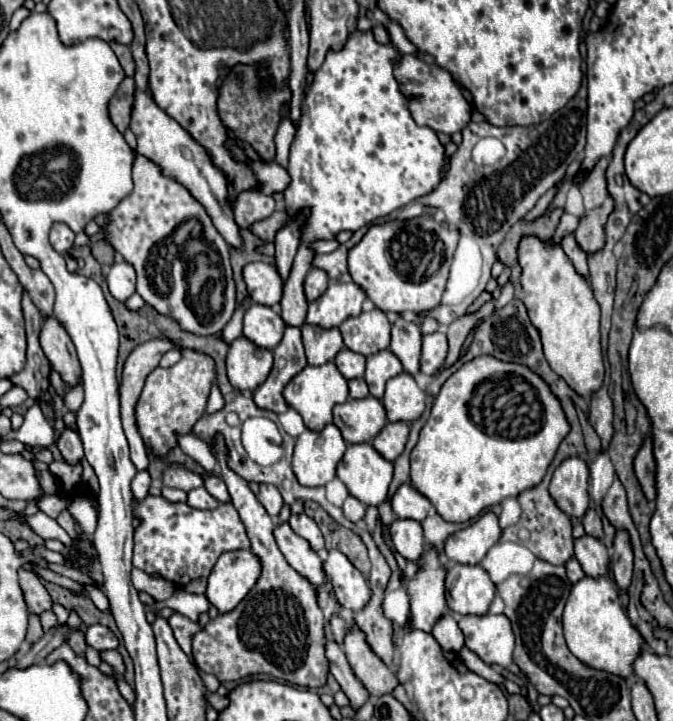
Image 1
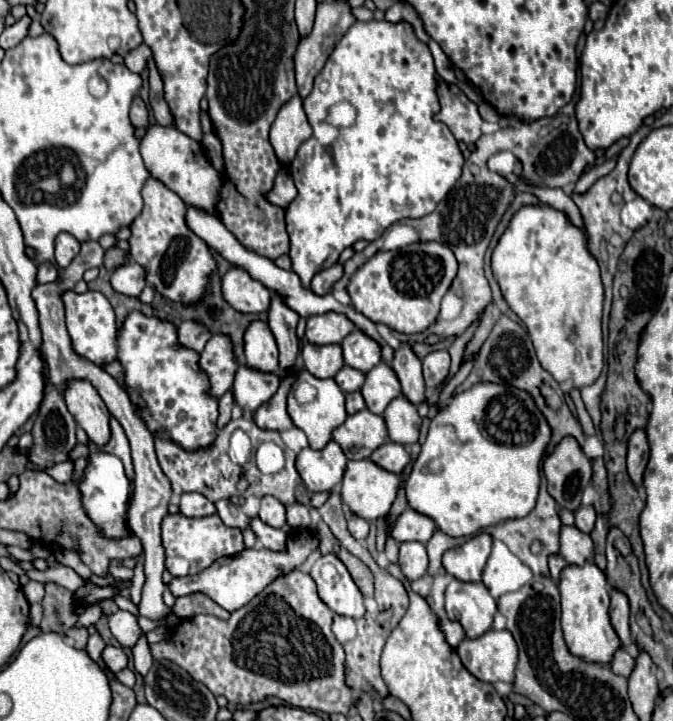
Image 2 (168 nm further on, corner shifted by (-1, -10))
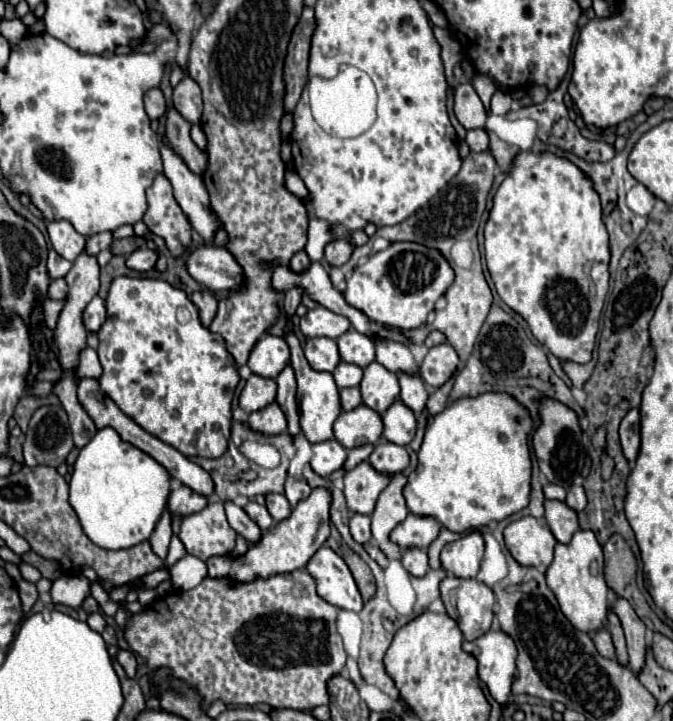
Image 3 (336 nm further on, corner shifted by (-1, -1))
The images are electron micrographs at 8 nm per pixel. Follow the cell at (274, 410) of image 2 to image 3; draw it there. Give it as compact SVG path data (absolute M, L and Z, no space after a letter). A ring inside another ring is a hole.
M273 402L271 406L257 410L249 416L247 420L249 428L255 432L261 432L265 436L275 436L275 434L283 434L287 430L287 420L285 414L279 410L277 402Z

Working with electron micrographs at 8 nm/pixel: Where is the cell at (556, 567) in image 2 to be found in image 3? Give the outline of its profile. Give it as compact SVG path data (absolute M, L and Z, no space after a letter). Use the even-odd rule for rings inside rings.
M525 516L503 530L505 548L521 566L549 566L557 544L551 530L537 518Z

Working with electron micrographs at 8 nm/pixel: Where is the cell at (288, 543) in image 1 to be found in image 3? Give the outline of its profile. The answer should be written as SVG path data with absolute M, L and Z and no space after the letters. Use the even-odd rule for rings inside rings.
M249 502L243 510L247 512L247 516L249 516L253 522L257 522L257 526L259 526L261 530L267 530L267 528L273 524L273 518L271 518L271 514L267 512L267 508L261 506L261 504L257 504L257 502Z

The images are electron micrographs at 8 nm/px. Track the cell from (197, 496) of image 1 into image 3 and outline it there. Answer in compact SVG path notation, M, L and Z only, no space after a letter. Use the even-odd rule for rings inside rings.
M179 486L171 490L171 502L169 502L169 514L173 516L189 516L193 512L199 512L207 506L207 498L199 498L199 494L191 494L187 486Z

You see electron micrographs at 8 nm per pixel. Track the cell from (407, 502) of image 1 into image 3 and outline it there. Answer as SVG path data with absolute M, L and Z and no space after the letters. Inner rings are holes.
M409 514L403 522L399 522L391 534L389 540L395 542L401 552L409 548L429 548L429 544L437 538L441 526L435 518L421 518L415 514Z

